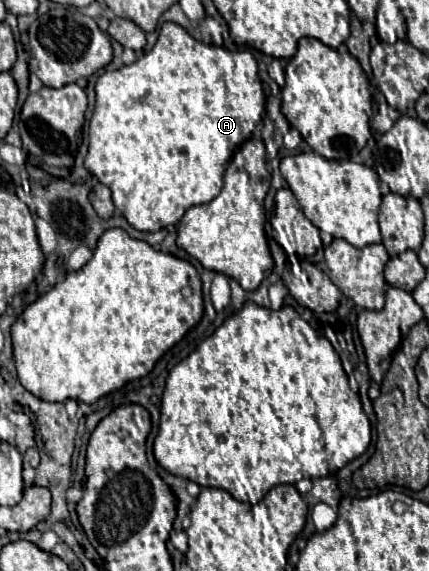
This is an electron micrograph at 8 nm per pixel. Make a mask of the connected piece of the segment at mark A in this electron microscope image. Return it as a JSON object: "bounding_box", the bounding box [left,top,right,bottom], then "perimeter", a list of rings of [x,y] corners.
{"bounding_box":[85,23,265,231],"perimeter":[[[163,23],[159,31],[159,39],[155,47],[145,53],[141,59],[137,59],[131,65],[125,65],[117,71],[105,71],[95,85],[97,91],[97,103],[95,111],[89,123],[89,153],[85,157],[85,167],[103,183],[111,189],[113,193],[113,203],[121,211],[121,215],[129,221],[131,227],[139,231],[159,231],[163,227],[179,223],[179,219],[185,215],[185,211],[193,205],[201,205],[211,201],[213,197],[219,195],[223,187],[223,173],[233,157],[233,153],[239,149],[239,145],[253,137],[253,131],[261,123],[261,115],[265,111],[265,93],[261,79],[257,75],[257,61],[249,51],[229,51],[223,46],[205,45],[201,41],[195,41],[183,27],[177,23]]]}

